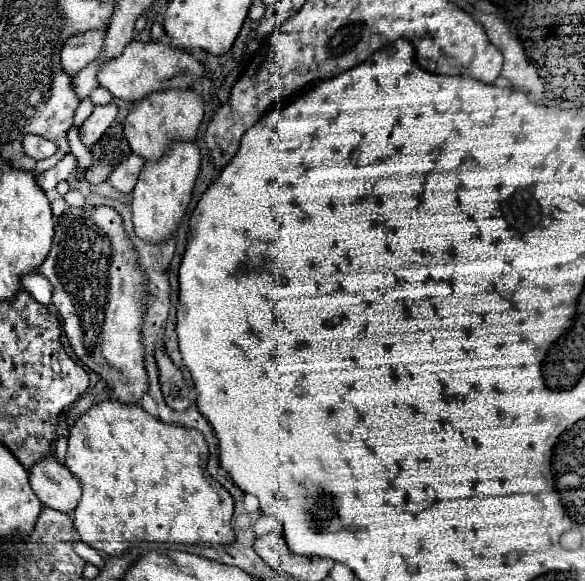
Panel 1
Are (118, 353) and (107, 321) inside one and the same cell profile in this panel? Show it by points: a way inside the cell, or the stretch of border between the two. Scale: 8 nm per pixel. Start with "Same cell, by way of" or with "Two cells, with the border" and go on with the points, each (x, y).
Same cell, by way of (113, 337)

